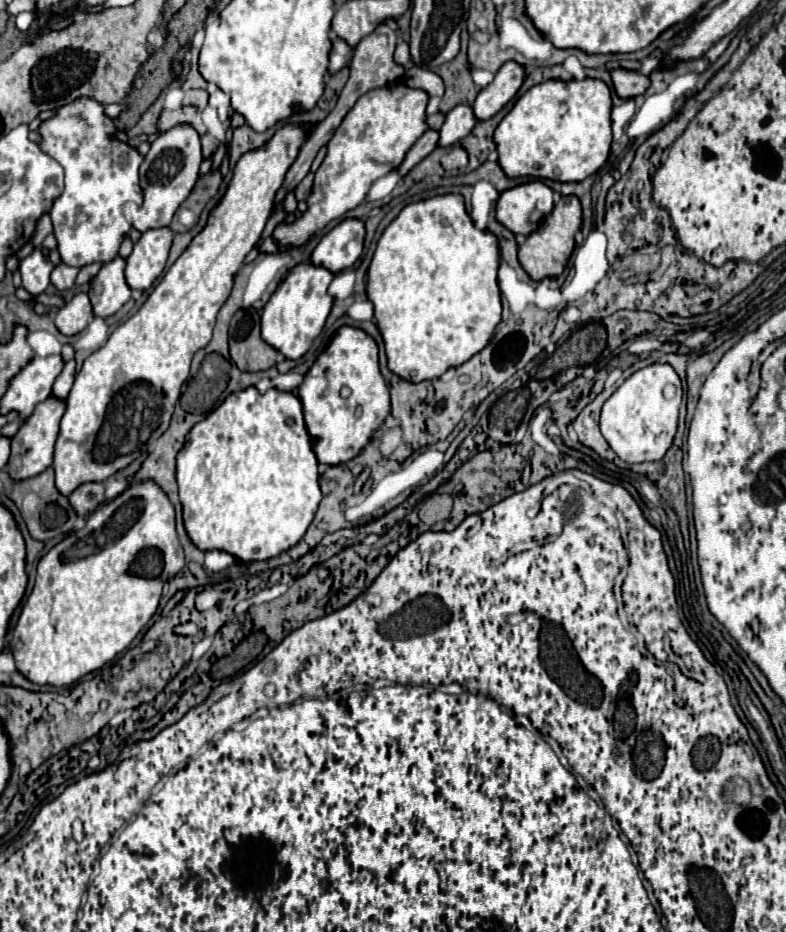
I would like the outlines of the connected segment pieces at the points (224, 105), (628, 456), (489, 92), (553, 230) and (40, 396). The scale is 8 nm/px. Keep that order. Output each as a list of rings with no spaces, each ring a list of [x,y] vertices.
[[[209,87],[209,105],[215,107],[219,111],[219,119],[221,123],[229,121],[229,111],[231,111],[231,97],[227,93],[223,93],[221,89],[211,89]]]
[[[653,363],[633,373],[605,401],[601,411],[601,433],[611,449],[627,463],[661,461],[677,433],[677,415],[683,397],[683,385],[671,365]]]
[[[499,69],[495,79],[477,95],[473,113],[477,119],[493,117],[503,105],[507,105],[525,81],[525,69]]]
[[[563,195],[555,203],[549,217],[545,217],[545,221],[525,239],[525,243],[519,245],[519,261],[533,281],[543,277],[557,277],[563,273],[575,247],[575,233],[581,227],[581,213],[579,199],[575,195]]]
[[[47,355],[29,363],[9,385],[9,391],[1,399],[1,413],[9,413],[11,409],[19,411],[21,419],[27,419],[29,413],[41,403],[45,397],[51,395],[53,383],[63,369],[63,357]]]

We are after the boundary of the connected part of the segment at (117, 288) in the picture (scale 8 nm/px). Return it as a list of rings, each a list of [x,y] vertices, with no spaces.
[[[117,257],[111,263],[105,263],[97,277],[91,281],[87,295],[97,317],[109,317],[129,301],[131,287],[125,281],[125,265],[127,261]]]

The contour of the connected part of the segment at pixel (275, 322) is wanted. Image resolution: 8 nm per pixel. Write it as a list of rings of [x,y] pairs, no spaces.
[[[299,263],[285,279],[279,283],[277,291],[271,295],[261,313],[261,337],[281,351],[287,359],[299,359],[307,353],[313,339],[323,331],[323,325],[329,317],[333,297],[327,293],[327,287],[333,281],[333,273],[325,267],[317,267],[313,263]]]

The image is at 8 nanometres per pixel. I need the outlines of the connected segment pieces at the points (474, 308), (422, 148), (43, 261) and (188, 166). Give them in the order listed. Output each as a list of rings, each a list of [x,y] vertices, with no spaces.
[[[435,195],[409,203],[383,231],[367,271],[367,297],[375,307],[375,323],[383,335],[389,369],[405,381],[441,377],[449,367],[459,367],[479,353],[501,321],[501,291],[497,269],[501,263],[497,237],[473,225],[465,211],[463,195]]]
[[[427,129],[427,131],[423,133],[423,137],[421,137],[421,139],[413,145],[413,149],[407,153],[403,165],[399,167],[399,173],[405,175],[413,165],[417,165],[421,159],[425,159],[425,157],[437,147],[437,143],[439,143],[439,131]]]
[[[33,249],[31,255],[19,261],[23,287],[33,295],[43,293],[49,287],[51,269],[53,269],[53,263],[41,253],[41,249]]]
[[[191,123],[175,125],[173,129],[165,131],[161,137],[157,137],[151,143],[151,149],[145,155],[145,161],[141,165],[141,187],[145,191],[145,197],[143,197],[143,205],[135,207],[131,213],[133,227],[139,231],[147,231],[147,229],[157,229],[157,227],[169,225],[175,211],[179,209],[179,205],[191,193],[191,189],[199,177],[201,163],[203,163],[201,137]]]

